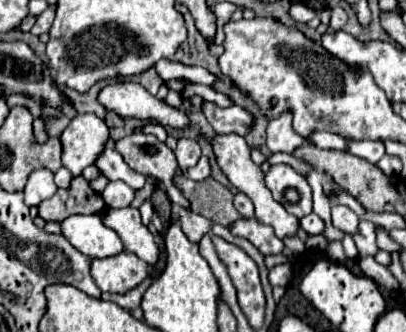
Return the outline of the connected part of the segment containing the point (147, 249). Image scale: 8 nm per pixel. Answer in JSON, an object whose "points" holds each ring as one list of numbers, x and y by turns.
{"points":[[127,206,119,210,109,210,105,216,101,216,101,220,119,234,127,252,137,254,151,266,159,260,159,246,155,244,149,228,141,222,137,208]]}

